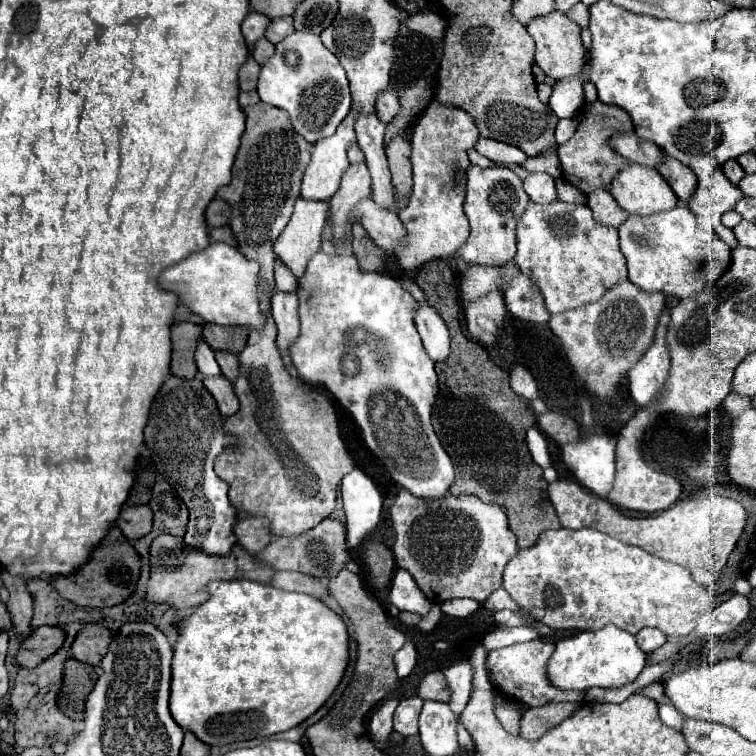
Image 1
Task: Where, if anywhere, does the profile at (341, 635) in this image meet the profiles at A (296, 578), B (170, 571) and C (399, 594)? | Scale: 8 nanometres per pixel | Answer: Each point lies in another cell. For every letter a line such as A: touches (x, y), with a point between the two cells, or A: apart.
A: touches (294, 591)
B: touches (222, 580)
C: apart

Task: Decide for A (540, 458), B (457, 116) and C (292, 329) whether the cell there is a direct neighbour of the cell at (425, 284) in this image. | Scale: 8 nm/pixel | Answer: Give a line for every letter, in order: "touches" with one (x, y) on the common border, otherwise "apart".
A: touches (529, 450)
B: touches (431, 260)
C: apart

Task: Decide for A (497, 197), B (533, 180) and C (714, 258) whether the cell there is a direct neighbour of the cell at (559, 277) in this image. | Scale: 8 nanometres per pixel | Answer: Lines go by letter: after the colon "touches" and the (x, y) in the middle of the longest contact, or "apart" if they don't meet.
A: touches (515, 230)
B: touches (543, 203)
C: touches (622, 253)

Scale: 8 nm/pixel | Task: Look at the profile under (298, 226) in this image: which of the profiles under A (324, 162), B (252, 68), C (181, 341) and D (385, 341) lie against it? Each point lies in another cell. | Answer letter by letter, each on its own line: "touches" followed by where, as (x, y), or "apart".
A: touches (313, 200)
B: apart
C: apart
D: touches (308, 261)

